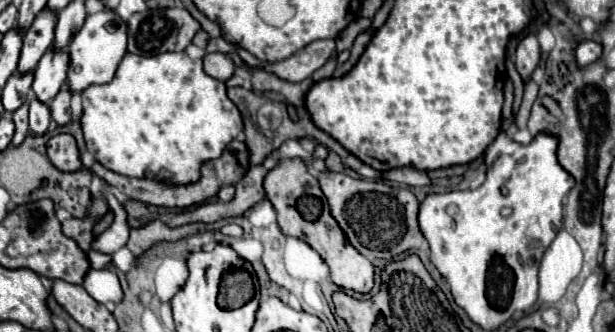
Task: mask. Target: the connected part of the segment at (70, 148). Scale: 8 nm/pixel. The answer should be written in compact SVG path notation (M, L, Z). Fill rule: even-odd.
M61 133L61 135L51 137L47 141L47 155L49 155L51 163L59 171L73 173L73 171L83 169L83 161L81 161L81 155L79 155L79 147L77 147L73 135Z

